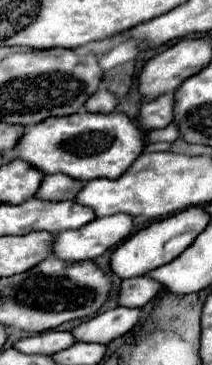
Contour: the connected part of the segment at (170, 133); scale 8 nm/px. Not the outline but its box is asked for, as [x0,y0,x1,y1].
[145,122,179,142]

